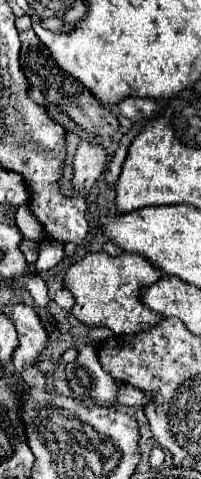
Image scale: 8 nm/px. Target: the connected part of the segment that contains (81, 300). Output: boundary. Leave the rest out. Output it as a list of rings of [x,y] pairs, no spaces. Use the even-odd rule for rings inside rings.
[[[89,253],[81,261],[73,263],[63,277],[65,289],[71,291],[75,305],[71,313],[87,327],[109,327],[115,335],[123,333],[139,333],[145,329],[151,329],[157,325],[163,317],[157,315],[151,309],[145,309],[141,303],[141,287],[151,285],[161,277],[161,271],[155,269],[145,257],[121,253],[117,257],[111,257],[107,253]]]

